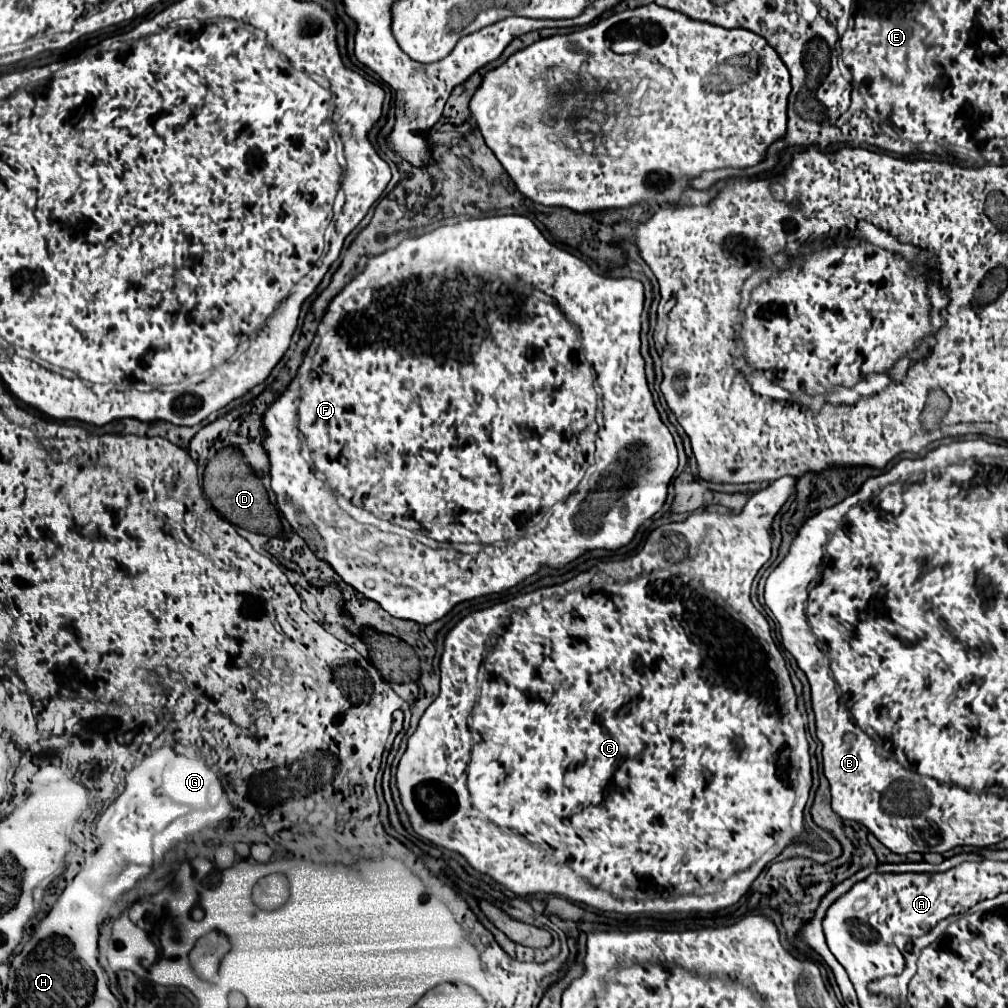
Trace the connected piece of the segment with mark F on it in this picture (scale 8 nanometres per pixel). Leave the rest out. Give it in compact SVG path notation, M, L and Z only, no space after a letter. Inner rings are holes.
M510 214L510 215L499 215L499 217L485 217L485 219L465 219L465 221L461 221L461 223L457 223L457 225L447 225L447 227L439 227L439 229L435 229L435 231L431 231L431 233L427 233L427 235L421 235L421 237L409 237L409 239L405 239L405 241L403 241L403 243L401 243L401 245L399 245L399 247L395 247L395 249L391 249L391 251L387 251L387 253L383 253L383 255L377 255L377 257L373 257L373 259L371 259L371 261L369 261L369 263L367 263L367 269L365 269L365 271L363 271L363 273L361 273L361 275L357 275L357 277L353 277L353 281L351 281L351 285L347 285L347 289L343 289L343 291L341 291L341 293L339 293L339 295L337 295L337 297L335 297L335 301L331 301L331 305L329 305L329 307L327 307L327 311L326 311L326 312L325 312L325 315L324 315L324 316L323 316L323 319L321 319L321 321L320 321L320 323L319 323L319 326L318 326L318 330L317 330L317 333L316 333L316 334L315 334L315 337L314 337L314 339L313 339L313 341L312 341L312 343L311 343L311 345L310 345L310 346L309 346L309 348L308 348L308 349L313 349L313 353L311 353L311 351L309 351L309 355L307 355L307 357L305 357L305 361L303 361L303 365L301 365L301 369L299 369L299 373L297 373L297 377L295 377L295 379L293 379L293 383L291 383L291 385L289 385L289 387L287 387L287 391L285 391L285 393L283 393L283 395L281 395L281 397L279 397L279 399L277 399L277 401L275 401L275 403L273 403L273 405L271 405L271 407L269 407L269 409L267 409L267 413L265 413L265 417L263 417L263 425L265 425L265 429L267 429L267 439L265 439L265 441L263 441L263 447L265 447L265 449L267 449L267 453L269 453L269 461L271 461L271 487L273 487L273 491L275 491L275 493L277 493L277 505L279 505L279 511L281 511L281 513L283 513L283 515L285 515L285 519L287 519L287 521L289 521L289 525L291 525L291 527L293 527L293 529L295 529L295 531L297 531L297 533L299 533L299 535L301 535L301 537L303 537L303 539L305 539L305 541L307 541L307 545L309 545L309 547L311 547L311 549L313 549L313 551L315 551L315 555L317 555L317 557L319 557L319 559L325 559L325 561L327 561L327 563L329 563L329 565L331 565L331 567L333 567L333 569L335 569L335 571L337 571L337 573L339 573L339 575L341 575L341 579L343 579L343 581L345 581L345 583L349 583L349 585L353 585L353 587L355 587L355 589L357 589L357 591L359 591L359 593L363 593L363 595L365 595L365 597L367 597L367 599L373 599L373 601L377 601L377 603L379 603L379 605L381 605L381 607L383 607L383 609L385 609L385 611L387 611L387 613L389 613L389 615L393 615L393 617L401 617L401 619L411 619L411 621L417 621L417 623L421 623L421 625L429 625L429 623L433 623L433 621L437 621L437 619L441 619L441 617L443 617L443 615L447 615L447 613L449 613L449 611L451 611L451 609L453 609L453 607L455 607L455 605L457 605L457 603L461 603L461 601L465 601L465 599L473 599L473 597L481 597L481 595L489 595L489 593L499 593L499 591L503 591L503 589L509 589L509 587L513 587L513 585L517 585L517 583L519 583L519 581L523 581L523 579L525 579L525 577L529 577L529 575L533 575L533 573L535 573L535 571L537 571L537 569L539 569L539 567L541 567L541 565L551 565L551 567L563 567L563 565L567 565L567 563L569 563L569 561L573 561L573 559L575 559L575 557L579 557L579 555L583 555L583 553L585 553L585 551L589 551L589 549L619 549L619 547L623 547L623 545L627 545L627 543L629 543L629 541L631 541L631 539L633 539L633 535L635 535L635 531L637 531L637 529L639 529L639 527L641 527L641 523L643 523L643 521L647 521L647 519L649 519L649 517L653 517L653 515L655 515L655 513L657 513L657 511L659 511L659 509L661 509L661 507L663 507L663 505L665 505L665 501L667 501L667 487L669 487L669 483L671 483L671 479L673 479L673 473L675 473L675 469L677 469L677 447L675 447L675 441L673 441L673 435L671 435L671 433L669 433L669 429L667 429L667 427L665 427L665 423L663 423L663 421L661 421L661 417L659 417L659 411L657 411L657 407L655 407L655 403L653 403L653 395L651 395L651 391L649 391L649 387L647 387L647 379L646 379L646 374L645 374L645 361L643 361L643 357L641 357L641 352L640 352L640 349L639 349L639 347L641 347L641 339L639 339L639 333L641 333L641 313L643 313L643 301L645 301L645 299L643 299L643 285L641 285L641 281L637 281L637 279L609 279L609 277L605 277L605 275L597 275L597 273L593 273L593 271L591 271L591 267L589 267L589 265L587 265L587 263L585 263L585 261L583 261L583 259L579 259L579 257L575 257L575 255L571 255L571 253L569 253L569 251L565 251L565 249L559 249L559 247L557 247L557 245L553 245L553 243L549 243L549 241L547 241L547 239L545 239L545 237L543 237L543 233L541 233L541 231L539 231L539 229L537 229L537 225L535 225L535 223L533 223L533 221L531 221L531 219L529 219L529 217L523 217L523 215L514 215L514 214ZM583 351L585 351L585 357L587 357L587 355L595 355L595 377L593 377L593 367L591 367L591 363L589 363L589 359L585 359L585 357L583 357ZM299 381L307 381L307 383L305 383L305 385L303 385L303 387L301 387L301 403L299 403ZM595 391L597 391L597 395L599 395L599 407L601 407L601 413L603 413L603 427L601 427L601 429L599 429L599 425L597 425L597 421L595 421L595 409L597 409L597 397L595 397ZM299 429L301 429L301 433L303 433L303 435L305 435L305 439L307 439L307 445L309 445L309 449L311 449L311 459L313 459L313 463L315 463L315 467L317 467L317 469L319 469L319 471L323 471L323 473L325 473L325 481L327 481L327 483L325 483L325 481L321 481L321 479L317 479L317 475L315 475L315 471L313 471L313 467L311 467L311 463L309 463L309 461L305 461L305 459L303 459L303 457L301 457L301 439L303 439L303 437L299 437ZM597 429L599 429L599 437L601 437L601 439L603 439L603 441L605 441L605 445L607 445L607 453L605 453L605 459L603 459L603 461L607 461L607 463L605 463L605 469L603 469L603 471L599 471L599 477L595 477L595 481L591 481L591 489L589 489L589 493L585 493L585 495L581 495L581 493L577 493L577 487L579 487L579 483L581 483L581 479L583 479L583 477L585 477L585 471L587 471L587 467L589 467L589 465L591 465L591 463L593 463L593 459L595 459L595 435L597 435ZM333 489L335 489L335 491L339 491L339 493L343 493L343 495L345 495L345 497L347 497L347 499L351 499L351 501L353 501L353 503L355 503L355 505L363 505L363 507L365 507L365 509L367 509L367 511L366 511L366 510L365 510L365 509L363 509L363 508L361 508L361 507L357 507L357 506L355 506L355 505L354 505L354 504L353 504L353 503L352 503L352 502L351 502L351 501L350 501L350 500L347 500L347 499L346 499L346 498L344 498L344 497L343 497L343 496L341 496L341 495L339 495L339 494L337 494L337 493L336 493L336 495L337 495L337 499L336 499L336 495L335 495L335 492L334 492L334 491L333 491ZM595 497L603 497L603 507L595 507ZM374 515L377 515L377 517L381 517L381 519L389 519L389 521L393 521L393 523L399 523L399 525L403 525L403 527L409 527L409 529L411 529L411 527L415 527L415 529L417 529L417 531L427 531L427 535L429 535L429 536L427 536L427 535L426 535L426 534L424 534L424 533L421 533L421 532L416 532L416 531L406 531L406 533L407 533L407 534L412 534L412 535L413 535L413 537L415 537L415 538L416 538L416 539L417 539L417 540L418 540L418 541L415 541L415 539L413 539L413 541L403 541L403 539L399 539L399 537L397 537L397 535L393 535L393 533L397 533L397 534L399 534L399 526L398 526L398 525L396 525L396 524L393 524L393 523L390 523L390 522L389 522L389 521L385 521L385 520L381 520L381 519L379 519L379 518L377 518L377 517L375 517L375 516L374 516ZM515 529L523 529L523 530L522 530L522 534L521 534L521 536L519 536L519 537L516 537L516 538L515 538L515 539L514 539L514 540L512 540L512 541L511 541L511 540L510 540L510 541L508 541L508 545L507 545L507 546L505 546L505 547L501 547L501 548L498 548L498 547L496 547L496 546L495 546L495 545L494 545L494 544L492 544L492 545L491 545L491 543L495 543L495 541L501 541L501 540L503 540L503 539L504 539L504 537L505 537L505 535L507 535L507 532L509 532L509 533L510 533L510 532L511 532L511 533L515 533ZM436 541L439 541L439 543L485 543L485 545L484 545L484 549L483 549L483 550L481 550L481 551L479 551L479 553L477 553L477 555L471 555L471 553L465 553L465 555L463 555L463 553L459 553L459 551L455 551L455 549L451 549L451 547L446 547L446 545L438 545L438 543L437 543L437 542L436 542Z

